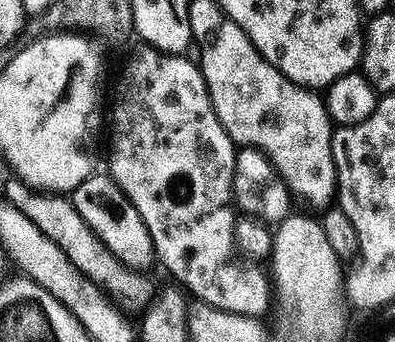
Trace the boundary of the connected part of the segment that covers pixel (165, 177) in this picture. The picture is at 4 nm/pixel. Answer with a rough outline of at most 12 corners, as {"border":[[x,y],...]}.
{"border":[[140,47],[108,174],[195,300],[254,315],[236,145],[201,66]]}

